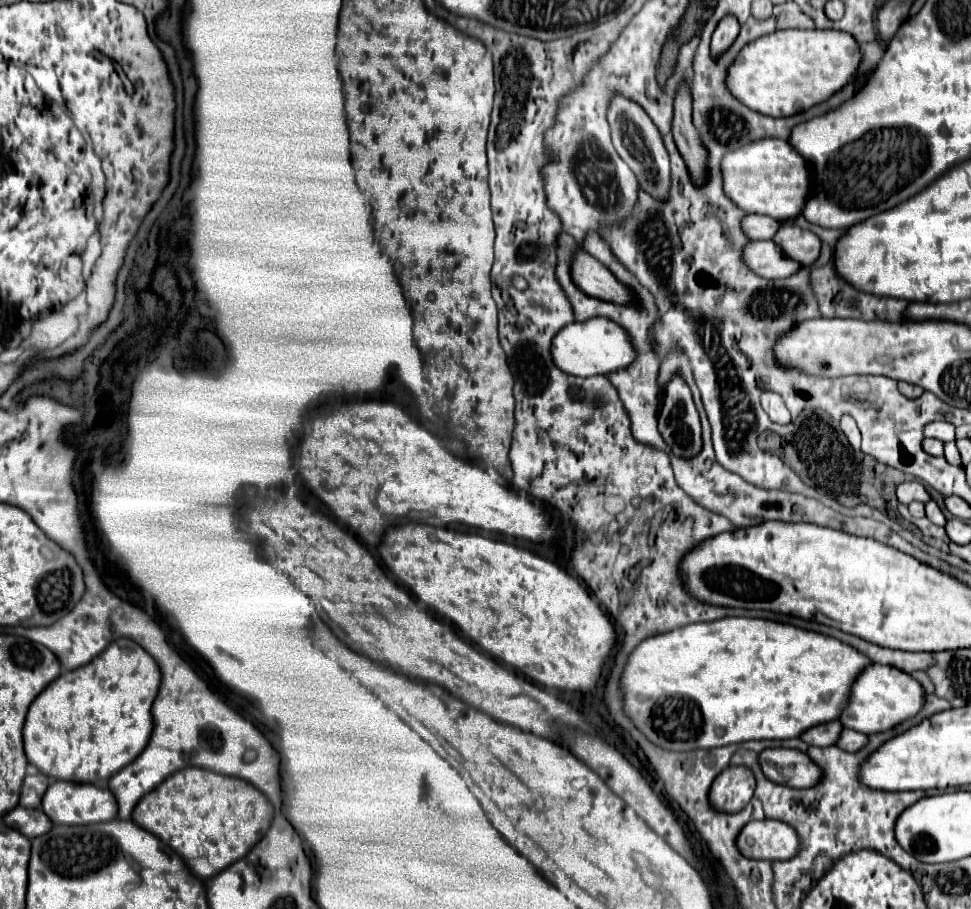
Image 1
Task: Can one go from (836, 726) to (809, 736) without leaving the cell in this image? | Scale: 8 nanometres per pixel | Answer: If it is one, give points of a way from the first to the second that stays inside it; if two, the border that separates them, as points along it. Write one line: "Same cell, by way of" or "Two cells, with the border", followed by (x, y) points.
Same cell, by way of (833, 733), (816, 736)

